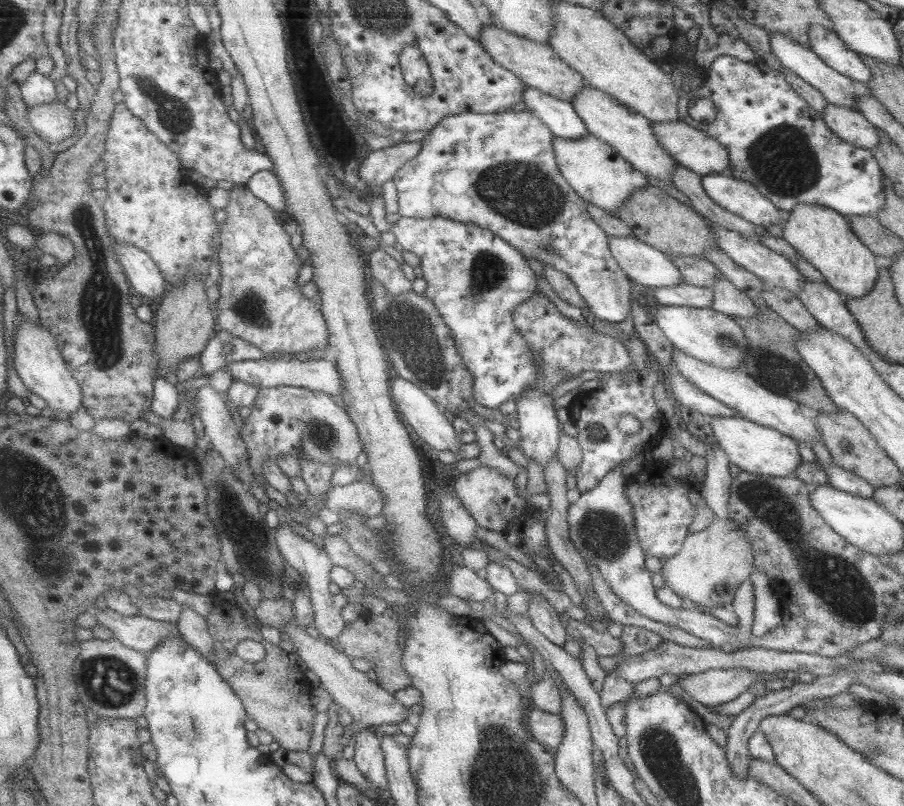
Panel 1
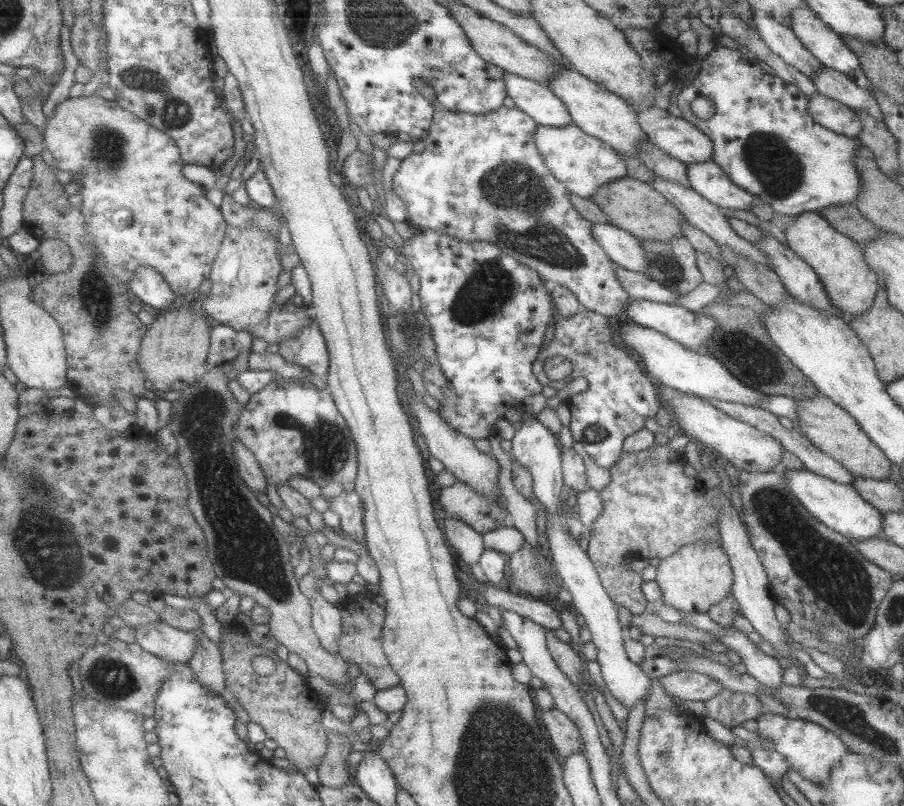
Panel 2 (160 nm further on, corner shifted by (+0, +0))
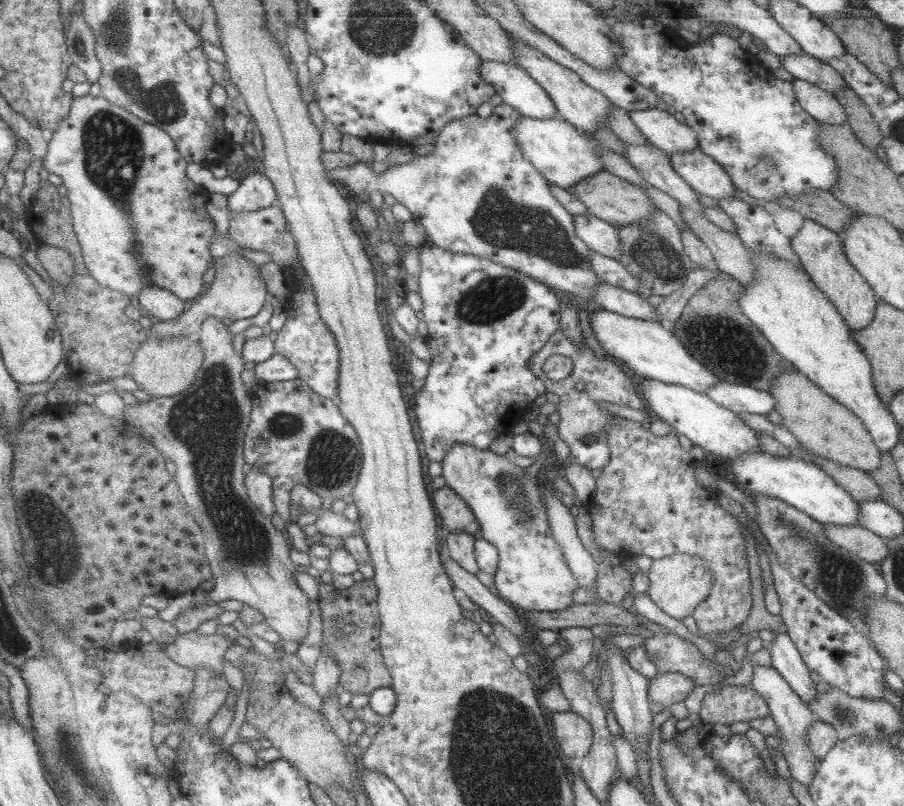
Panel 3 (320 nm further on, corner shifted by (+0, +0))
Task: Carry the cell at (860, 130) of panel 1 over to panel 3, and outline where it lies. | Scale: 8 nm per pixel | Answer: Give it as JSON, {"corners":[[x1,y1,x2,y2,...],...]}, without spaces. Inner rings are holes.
{"corners":[[794,78,793,94,799,106,819,123,841,125,846,114,839,101,831,94,820,90,811,82]]}

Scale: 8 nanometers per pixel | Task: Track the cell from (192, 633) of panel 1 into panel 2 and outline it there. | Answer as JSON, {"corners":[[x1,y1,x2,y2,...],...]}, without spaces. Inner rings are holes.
{"corners":[[197,629,195,632,199,634,199,649,188,662,188,665,196,672,198,681,201,682,202,686,205,686,207,690,210,690,211,694,222,695,226,693,226,684,222,671,222,654,220,653,220,648,212,644,200,629]]}

